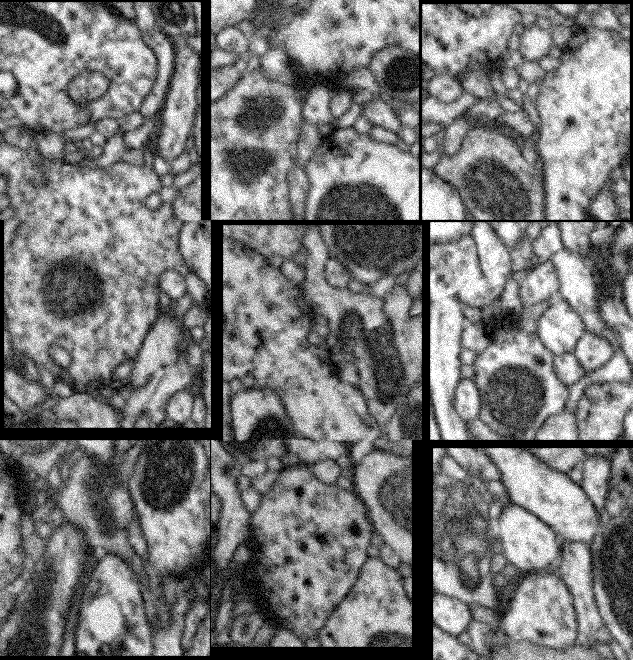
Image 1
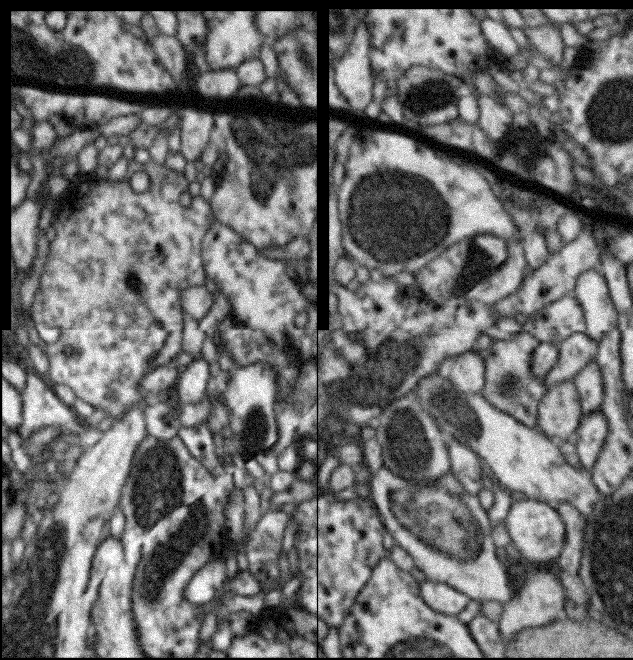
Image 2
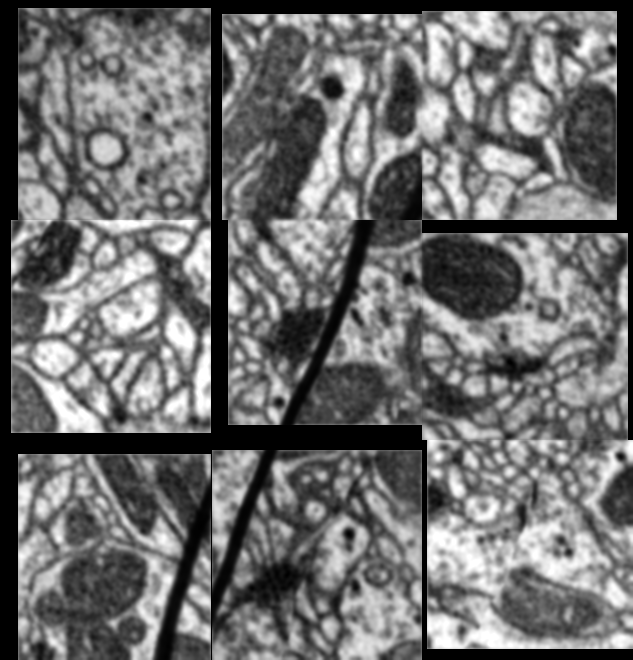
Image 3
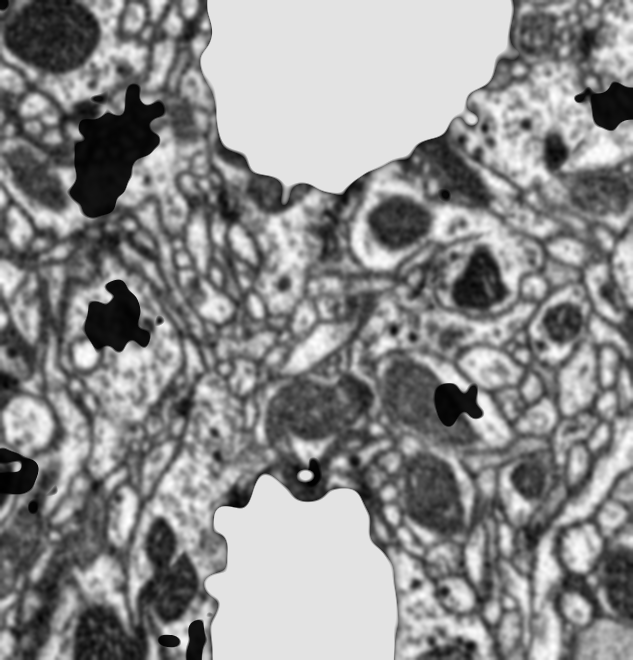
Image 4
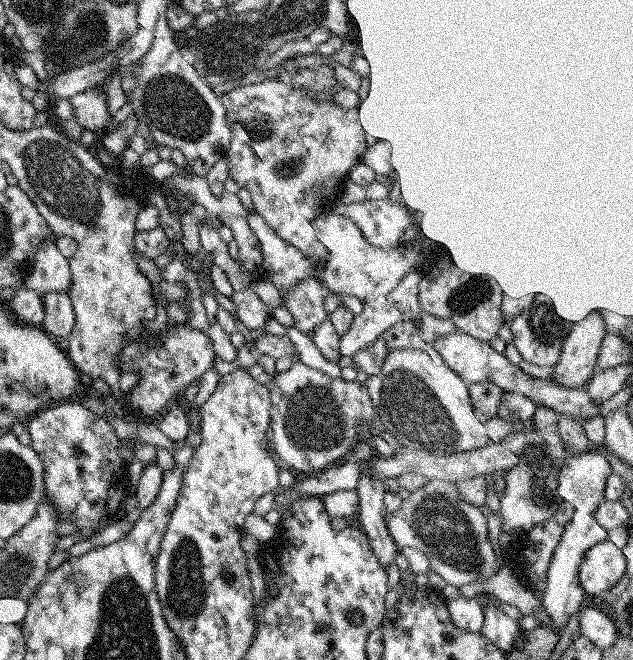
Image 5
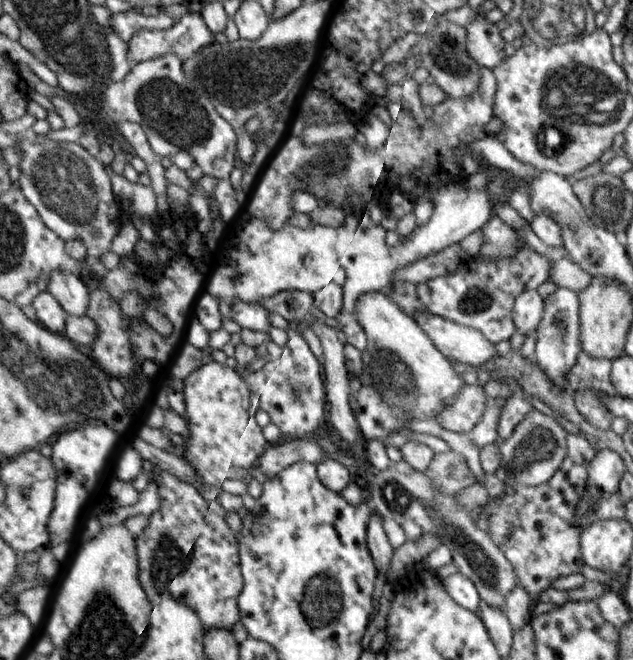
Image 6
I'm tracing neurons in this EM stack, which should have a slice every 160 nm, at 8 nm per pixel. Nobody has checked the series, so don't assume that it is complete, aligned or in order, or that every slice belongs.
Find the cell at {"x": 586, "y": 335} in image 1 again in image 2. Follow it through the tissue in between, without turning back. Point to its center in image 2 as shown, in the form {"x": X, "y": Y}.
{"x": 579, "y": 349}

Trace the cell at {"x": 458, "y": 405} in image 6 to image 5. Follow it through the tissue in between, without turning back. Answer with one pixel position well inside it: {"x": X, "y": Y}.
{"x": 487, "y": 397}

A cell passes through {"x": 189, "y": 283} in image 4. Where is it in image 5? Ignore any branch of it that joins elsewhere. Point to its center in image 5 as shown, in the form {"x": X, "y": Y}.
{"x": 252, "y": 311}

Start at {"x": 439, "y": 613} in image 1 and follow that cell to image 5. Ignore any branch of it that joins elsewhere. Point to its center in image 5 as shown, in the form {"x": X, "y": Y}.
{"x": 465, "y": 612}

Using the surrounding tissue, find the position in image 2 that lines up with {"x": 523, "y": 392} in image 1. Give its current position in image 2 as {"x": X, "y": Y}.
{"x": 514, "y": 378}

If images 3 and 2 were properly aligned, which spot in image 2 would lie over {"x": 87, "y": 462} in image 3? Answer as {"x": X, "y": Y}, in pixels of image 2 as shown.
{"x": 268, "y": 32}

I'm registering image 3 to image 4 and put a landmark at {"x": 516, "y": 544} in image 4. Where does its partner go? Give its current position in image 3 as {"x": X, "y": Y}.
{"x": 487, "y": 108}

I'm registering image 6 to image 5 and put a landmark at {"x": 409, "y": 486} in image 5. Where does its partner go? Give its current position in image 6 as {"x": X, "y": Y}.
{"x": 394, "y": 459}

